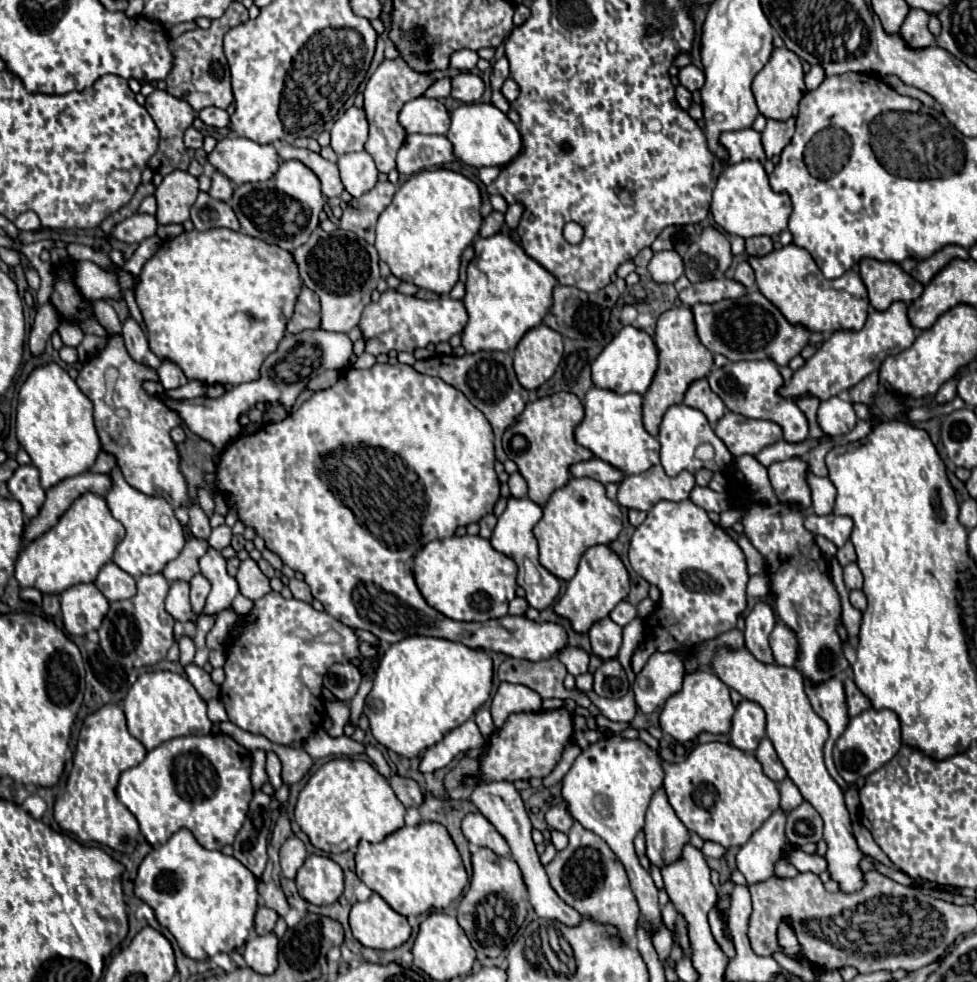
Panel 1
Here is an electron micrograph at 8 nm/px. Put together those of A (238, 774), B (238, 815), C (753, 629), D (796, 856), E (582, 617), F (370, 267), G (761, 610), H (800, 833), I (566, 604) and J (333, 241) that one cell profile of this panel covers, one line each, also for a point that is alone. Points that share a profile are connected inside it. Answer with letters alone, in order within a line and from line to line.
A B
C G
D
E I
F J
H

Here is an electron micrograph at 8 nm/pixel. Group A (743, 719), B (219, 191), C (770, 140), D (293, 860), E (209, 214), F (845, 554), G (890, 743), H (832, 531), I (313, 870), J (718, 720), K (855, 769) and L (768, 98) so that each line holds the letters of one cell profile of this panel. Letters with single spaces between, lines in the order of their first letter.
A
B
C
D
E
F
G K
H
I
J
L

